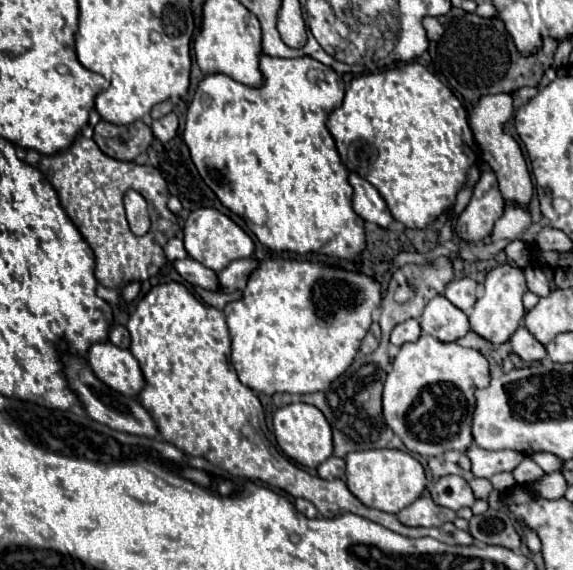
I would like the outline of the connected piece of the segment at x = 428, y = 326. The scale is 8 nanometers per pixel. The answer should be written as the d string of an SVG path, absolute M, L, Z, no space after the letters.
M437 295L427 303L419 323L421 323L423 333L445 343L457 341L469 333L467 315L443 295Z

